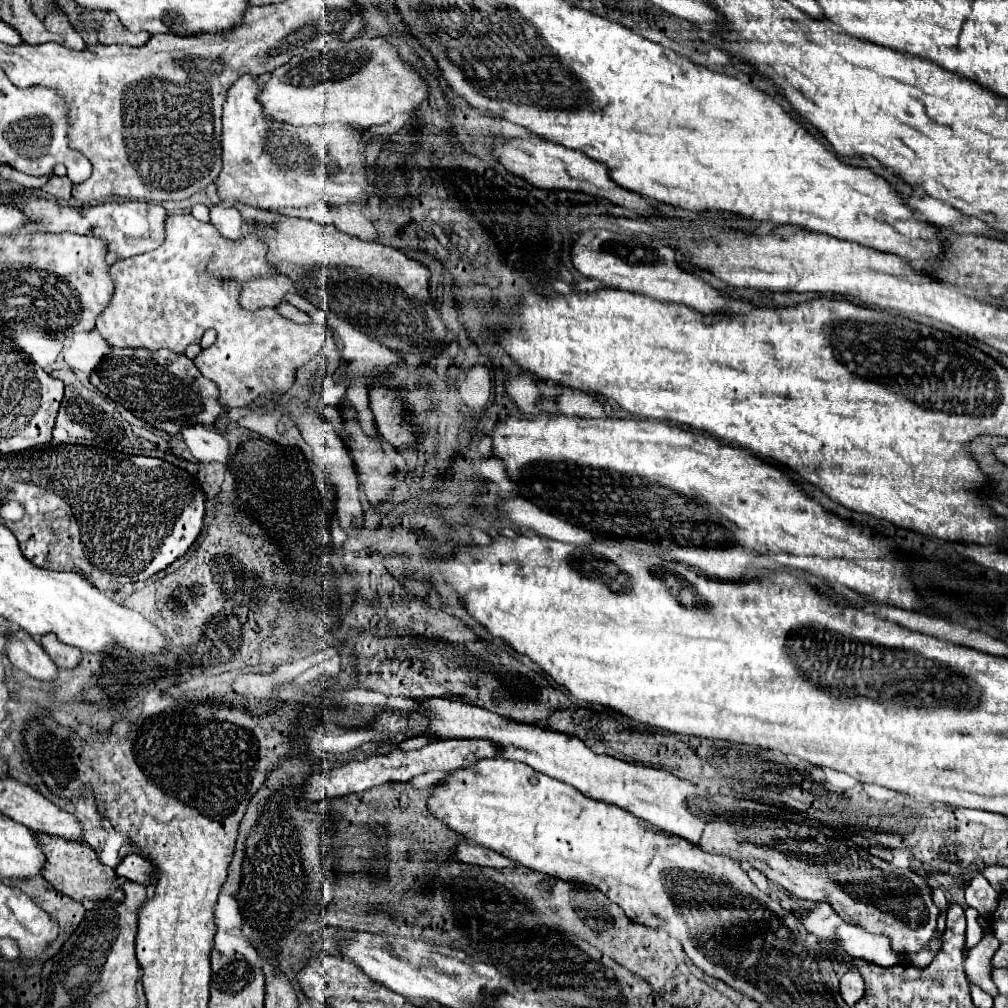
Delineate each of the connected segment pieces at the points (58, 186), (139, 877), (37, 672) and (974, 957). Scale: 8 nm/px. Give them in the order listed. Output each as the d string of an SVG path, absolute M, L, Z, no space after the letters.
M51 176L49 182L41 188L41 192L67 202L71 198L71 180L67 176Z
M129 854L117 868L117 874L119 876L125 876L127 880L133 880L133 882L139 882L139 884L155 884L159 874L155 870L155 864L145 858L143 854Z
M13 632L7 636L7 658L11 664L35 680L55 682L59 678L59 668L53 664L49 654L25 632Z
M987 932L983 936L983 940L969 952L967 960L965 960L965 972L967 972L967 978L975 984L979 984L985 992L989 992L993 998L999 996L997 992L997 986L991 982L991 956L993 952L997 950L999 942L997 938Z

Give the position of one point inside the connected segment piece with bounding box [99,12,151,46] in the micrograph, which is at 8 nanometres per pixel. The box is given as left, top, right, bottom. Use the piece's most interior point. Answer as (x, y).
(112, 32)

